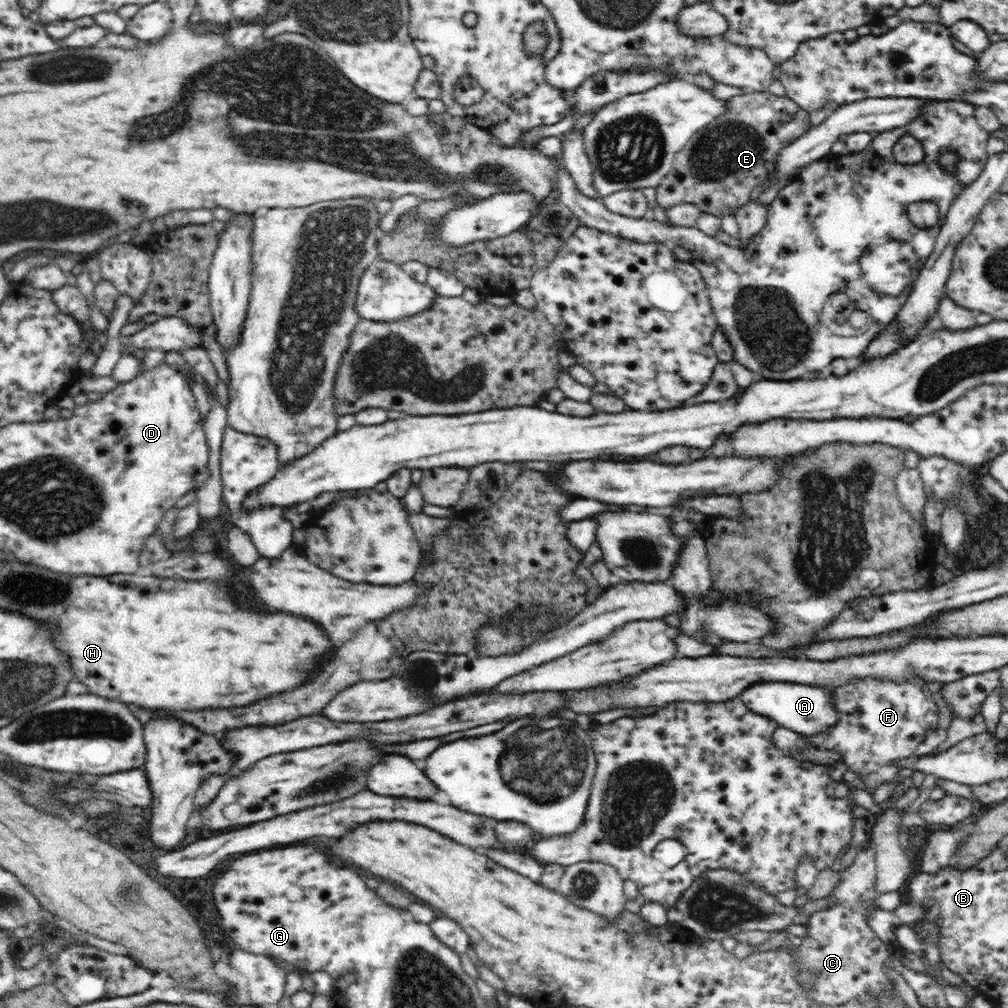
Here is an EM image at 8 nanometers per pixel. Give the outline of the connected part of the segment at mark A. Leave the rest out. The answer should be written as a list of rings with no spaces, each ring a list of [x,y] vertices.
[[[782,681],[756,682],[748,686],[739,697],[752,712],[770,718],[771,726],[783,726],[801,735],[822,734],[838,722],[838,711],[834,707],[832,693],[824,687]]]

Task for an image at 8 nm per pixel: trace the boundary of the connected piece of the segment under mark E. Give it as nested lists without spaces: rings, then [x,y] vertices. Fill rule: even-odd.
[[[769,90],[736,95],[726,100],[726,112],[692,135],[684,148],[674,156],[672,171],[655,188],[657,205],[669,209],[680,203],[694,204],[700,212],[718,216],[722,216],[723,208],[744,205],[752,200],[752,196],[760,196],[756,188],[760,188],[762,181],[772,174],[772,164],[776,164],[779,151],[800,138],[810,127],[809,112],[787,96],[776,96]]]

